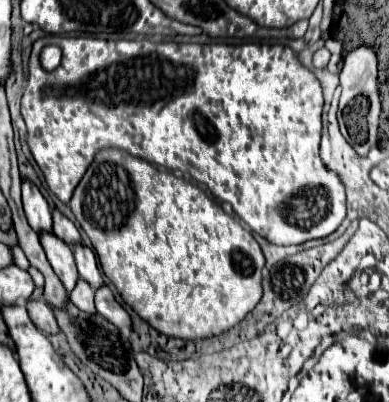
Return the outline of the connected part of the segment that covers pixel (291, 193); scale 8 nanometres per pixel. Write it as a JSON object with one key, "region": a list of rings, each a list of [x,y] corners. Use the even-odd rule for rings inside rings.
{"region":[[[43,36],[33,42],[27,86],[21,98],[29,150],[47,186],[61,202],[67,204],[71,200],[75,186],[101,148],[121,148],[149,164],[193,176],[197,182],[209,186],[215,198],[229,202],[227,214],[233,215],[253,238],[259,234],[279,246],[325,238],[333,234],[345,218],[343,184],[319,158],[321,112],[321,84],[315,74],[297,60],[295,52],[289,46],[255,42],[243,45],[155,44],[149,40]],[[47,44],[55,44],[63,50],[61,64],[53,72],[45,72],[39,66],[39,52]]]}

